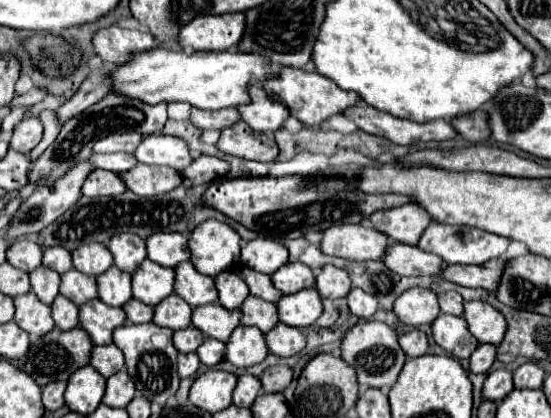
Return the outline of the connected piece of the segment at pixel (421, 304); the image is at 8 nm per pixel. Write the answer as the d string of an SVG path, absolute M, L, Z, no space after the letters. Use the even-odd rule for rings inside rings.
M409 289L395 301L393 311L405 325L431 325L433 319L441 313L437 295L431 289Z

